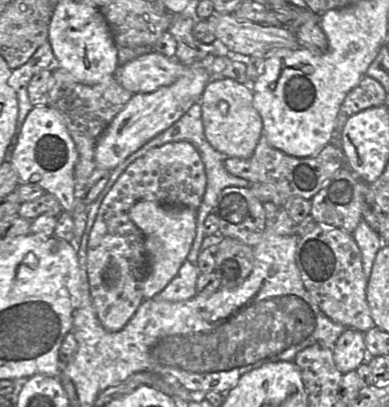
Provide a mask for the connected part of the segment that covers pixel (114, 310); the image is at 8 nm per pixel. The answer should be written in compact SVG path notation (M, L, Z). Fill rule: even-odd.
M188 141L166 143L149 150L132 162L119 176L103 199L94 225L90 231L87 247L87 271L90 296L102 327L108 332L124 328L143 302L142 284L147 274L147 255L144 236L130 218L131 208L140 201L157 201L167 206L185 206L198 210L206 190L207 177L202 158Z

